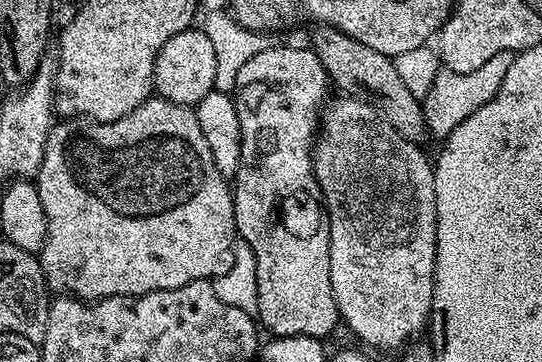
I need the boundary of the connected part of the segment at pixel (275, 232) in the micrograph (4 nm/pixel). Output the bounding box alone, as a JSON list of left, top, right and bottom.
[232,46,341,338]

